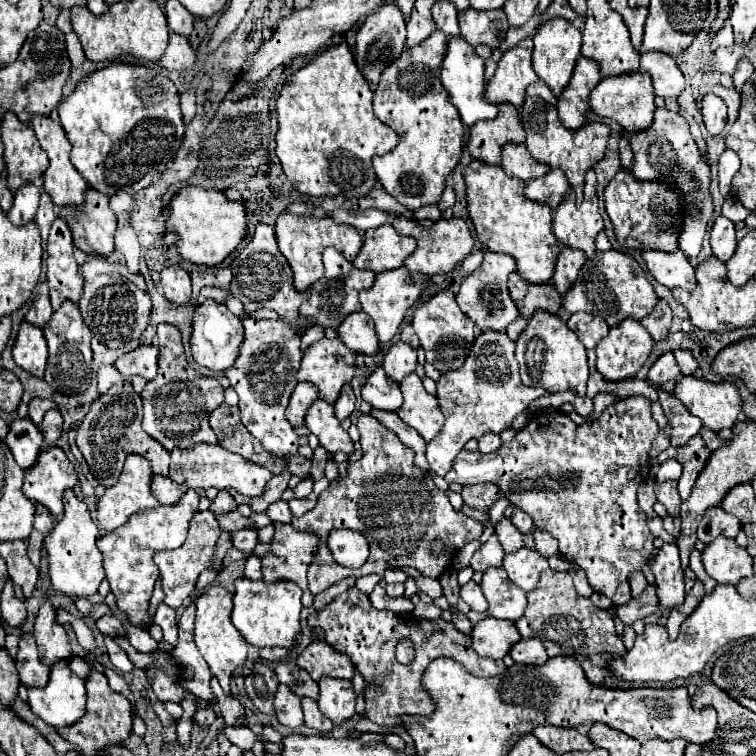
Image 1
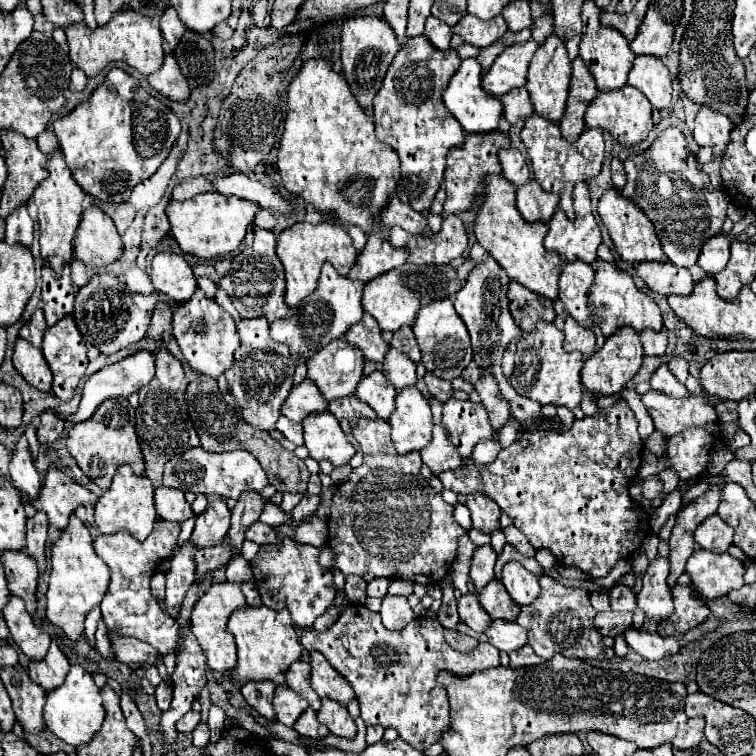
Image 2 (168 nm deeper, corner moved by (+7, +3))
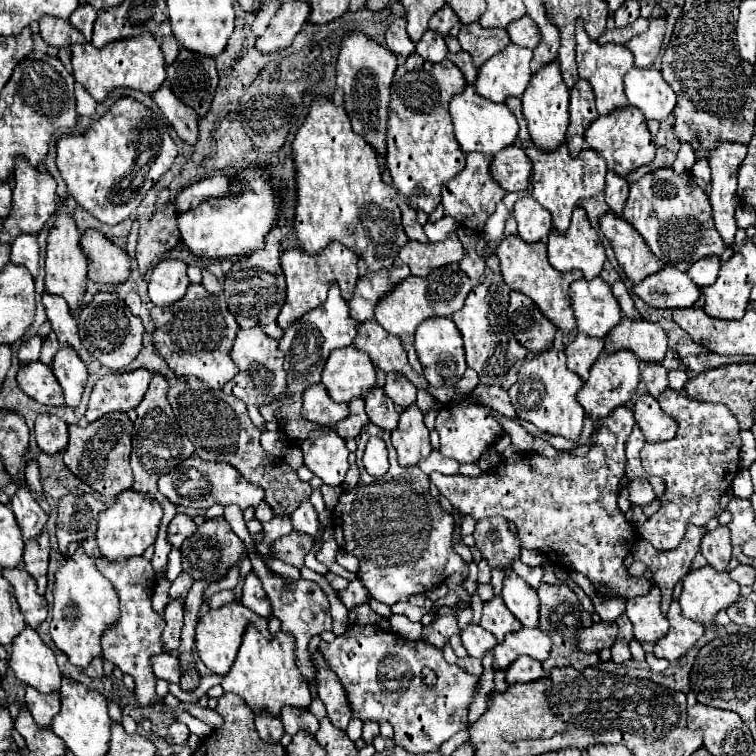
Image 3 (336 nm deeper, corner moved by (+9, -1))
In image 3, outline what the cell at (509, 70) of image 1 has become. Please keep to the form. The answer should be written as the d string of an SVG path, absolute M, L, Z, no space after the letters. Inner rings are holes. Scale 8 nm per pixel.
M509 43L479 69L473 85L475 91L495 103L505 103L509 97L521 97L531 79L531 59L533 49L521 49Z

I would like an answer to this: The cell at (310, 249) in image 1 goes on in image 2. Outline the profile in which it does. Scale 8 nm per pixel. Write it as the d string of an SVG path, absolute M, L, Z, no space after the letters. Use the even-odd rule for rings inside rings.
M299 221L287 229L283 229L277 235L277 257L281 259L283 267L285 267L285 279L287 279L287 291L285 291L285 303L289 303L289 307L297 307L301 303L301 299L305 299L317 285L319 279L319 271L321 265L325 261L329 261L341 275L347 275L351 265L357 259L357 251L353 247L351 237L345 233L345 229L341 225L333 225L333 223L307 223L307 221Z

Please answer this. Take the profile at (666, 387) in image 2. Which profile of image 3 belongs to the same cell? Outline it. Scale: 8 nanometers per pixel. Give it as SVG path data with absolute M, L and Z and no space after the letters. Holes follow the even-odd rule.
M667 389L659 397L661 409L671 415L679 429L669 441L647 443L641 449L641 463L649 475L665 481L665 493L659 497L659 511L649 517L641 527L641 537L659 551L675 549L687 525L707 525L719 511L719 497L729 491L739 471L739 423L733 413L719 403L693 401L683 393Z

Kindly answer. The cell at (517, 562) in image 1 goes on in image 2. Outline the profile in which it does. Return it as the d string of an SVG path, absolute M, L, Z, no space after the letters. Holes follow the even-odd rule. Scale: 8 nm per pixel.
M519 561L505 563L505 567L501 571L501 583L505 585L507 593L519 605L527 605L527 603L531 603L539 595L537 575L529 573Z

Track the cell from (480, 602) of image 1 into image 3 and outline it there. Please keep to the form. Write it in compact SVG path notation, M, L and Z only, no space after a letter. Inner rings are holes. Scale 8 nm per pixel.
M469 625L463 633L461 633L461 641L463 641L463 647L467 649L469 657L475 657L475 659L483 659L483 655L487 651L493 651L493 647L497 645L497 639L493 635L489 635L489 631L481 629L479 625Z

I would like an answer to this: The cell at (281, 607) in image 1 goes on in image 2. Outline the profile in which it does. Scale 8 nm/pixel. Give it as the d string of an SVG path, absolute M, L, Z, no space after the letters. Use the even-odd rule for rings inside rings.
M245 605L239 611L233 611L227 623L227 629L235 637L237 643L237 665L231 671L233 679L239 679L241 685L247 681L261 681L261 679L271 679L277 685L285 685L283 673L287 667L301 657L301 643L297 637L297 631L293 627L289 611L275 611L271 607L251 607Z

